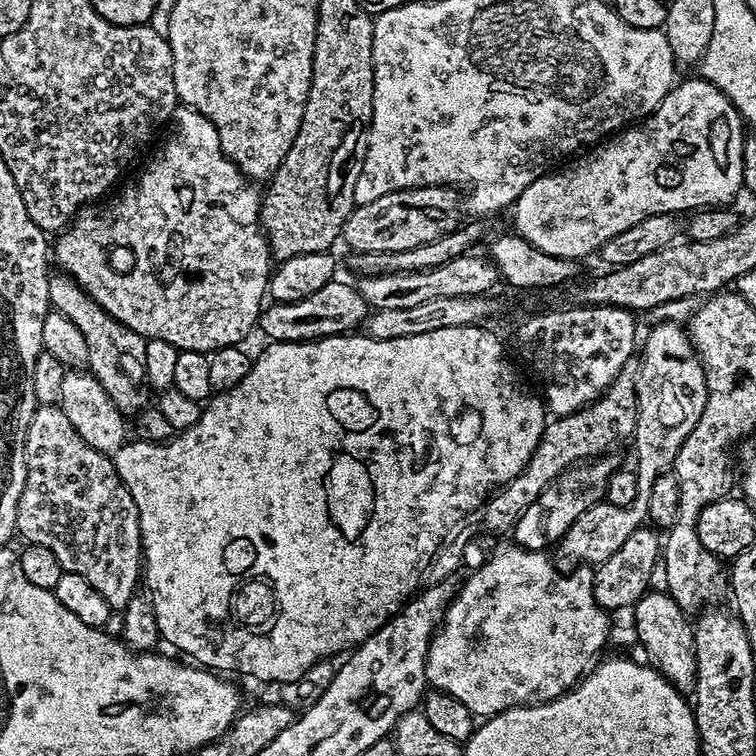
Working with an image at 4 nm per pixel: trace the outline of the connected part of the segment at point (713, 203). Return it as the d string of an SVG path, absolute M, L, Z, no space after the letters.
M681 79L650 115L591 145L571 161L573 164L569 168L549 170L530 182L514 205L515 231L520 237L546 254L580 262L591 252L592 255L599 253L600 247L610 242L614 234L622 234L622 230L630 230L630 226L651 216L688 214L693 210L731 205L731 200L741 195L744 186L742 150L746 125L740 119L740 111L726 94L722 94L722 90L708 80L695 79Z

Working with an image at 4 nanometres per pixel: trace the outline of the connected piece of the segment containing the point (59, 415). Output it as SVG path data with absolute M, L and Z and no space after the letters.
M41 404L37 407L36 412L32 416L30 426L26 430L24 465L26 466L26 482L18 502L16 532L19 535L24 535L23 539L29 544L46 546L46 550L51 550L54 558L58 558L58 562L62 565L65 572L82 574L86 578L86 582L90 582L90 586L94 586L94 590L98 590L98 594L102 594L102 598L106 598L106 602L112 609L124 610L120 608L126 607L131 602L132 591L135 590L136 583L139 585L142 580L142 545L140 542L138 506L134 502L134 498L130 498L130 490L126 490L126 486L120 481L120 476L116 472L115 459L109 453L99 452L90 446L86 446L86 442L82 442L78 430L74 430L74 426L70 426L70 418L66 418L66 414L57 405Z

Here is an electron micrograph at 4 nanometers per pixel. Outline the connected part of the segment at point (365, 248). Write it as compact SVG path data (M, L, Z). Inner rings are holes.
M424 184L420 188L403 188L397 192L382 194L382 198L374 198L374 202L355 205L344 223L343 243L348 243L352 252L401 252L434 242L447 232L454 232L461 227L462 196L456 192L459 191L452 186Z

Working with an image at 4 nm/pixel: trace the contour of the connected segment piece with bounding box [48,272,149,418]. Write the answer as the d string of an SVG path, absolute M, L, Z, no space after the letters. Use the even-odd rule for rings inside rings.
M61 272L53 273L48 279L49 305L57 312L66 314L78 327L86 341L87 367L102 386L120 414L126 418L135 416L149 403L143 386L146 376L149 345L144 337L118 322L82 291L77 284Z

